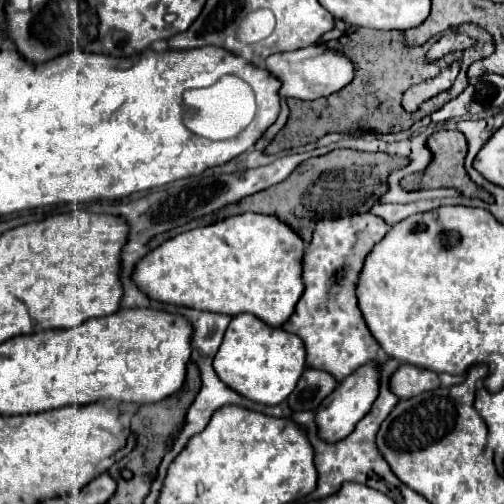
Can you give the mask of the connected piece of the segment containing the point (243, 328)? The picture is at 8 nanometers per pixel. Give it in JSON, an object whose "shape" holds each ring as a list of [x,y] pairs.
{"shape":[[[240,313],[232,317],[232,323],[228,325],[214,359],[214,369],[220,379],[234,391],[240,391],[240,395],[258,403],[278,405],[294,391],[306,369],[306,349],[294,333],[288,333],[282,327],[272,327],[252,313]]]}

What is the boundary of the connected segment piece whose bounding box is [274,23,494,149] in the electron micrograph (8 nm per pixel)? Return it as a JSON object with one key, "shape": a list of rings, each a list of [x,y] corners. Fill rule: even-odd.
{"shape":[[[470,23],[468,25],[468,35],[478,41],[476,47],[458,53],[458,57],[454,57],[454,53],[450,53],[444,59],[434,61],[434,63],[424,61],[432,41],[426,41],[420,47],[408,47],[402,31],[376,31],[376,29],[360,27],[352,33],[342,35],[338,41],[330,41],[328,47],[348,55],[360,67],[358,77],[344,91],[338,91],[338,93],[334,93],[330,97],[324,97],[324,99],[318,99],[318,101],[288,99],[290,119],[288,119],[286,127],[280,131],[280,135],[276,137],[274,143],[284,145],[282,149],[288,149],[288,147],[318,141],[322,135],[334,133],[334,131],[338,131],[338,133],[360,133],[360,131],[398,133],[398,131],[408,129],[414,123],[414,119],[400,105],[402,95],[408,87],[412,87],[416,83],[422,83],[428,77],[436,77],[454,59],[462,59],[464,87],[468,87],[468,77],[466,77],[468,65],[494,53],[494,39],[490,37],[488,31],[484,31],[482,27]]]}

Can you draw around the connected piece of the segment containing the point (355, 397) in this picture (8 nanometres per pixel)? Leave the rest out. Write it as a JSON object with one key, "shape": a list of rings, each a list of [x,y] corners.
{"shape":[[[368,361],[364,367],[358,367],[352,375],[342,379],[338,387],[318,405],[316,409],[316,423],[320,429],[320,437],[324,441],[340,441],[350,435],[350,431],[356,427],[356,423],[370,411],[372,403],[376,401],[380,391],[380,361]]]}

